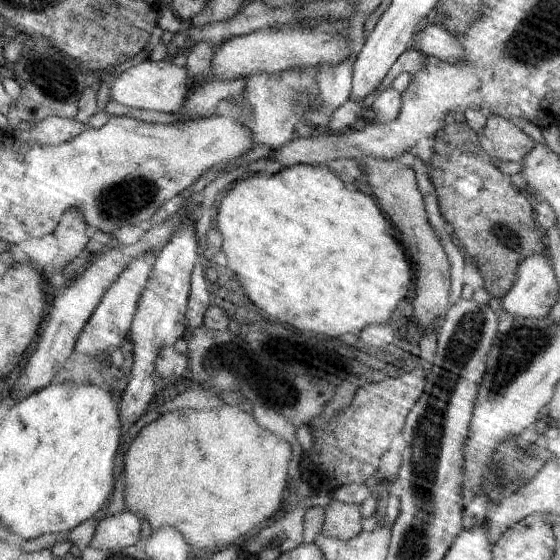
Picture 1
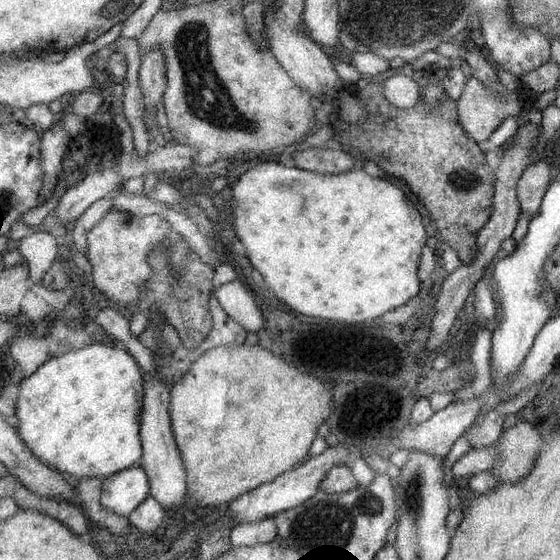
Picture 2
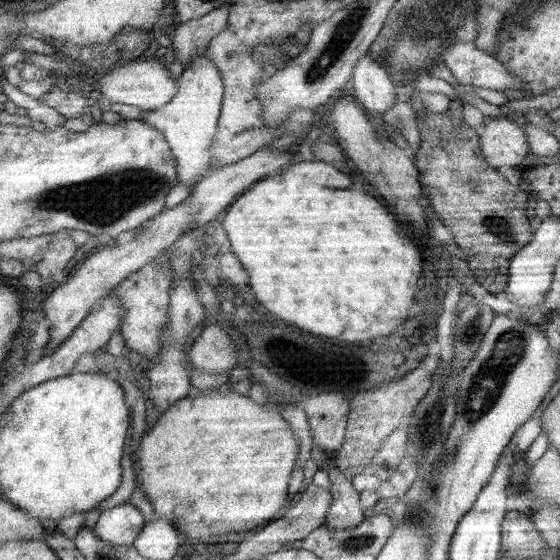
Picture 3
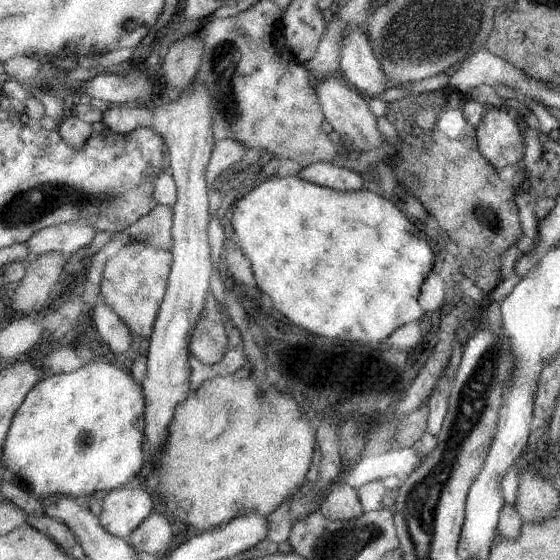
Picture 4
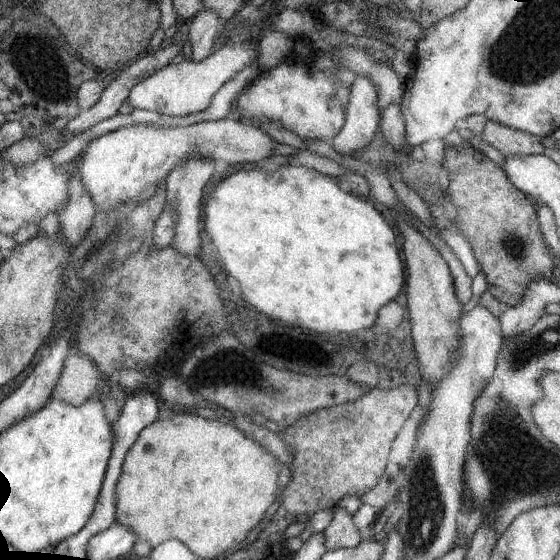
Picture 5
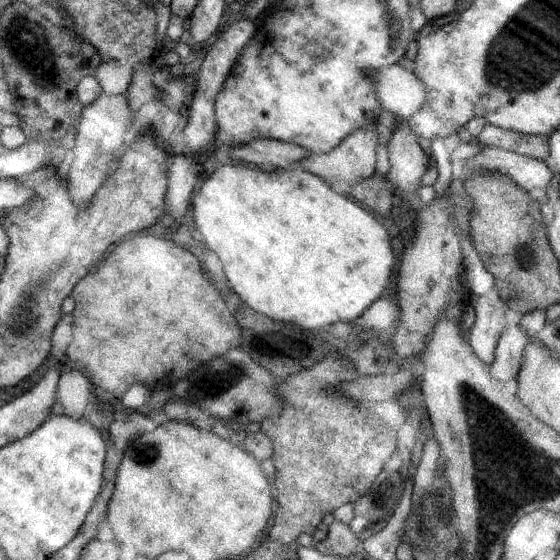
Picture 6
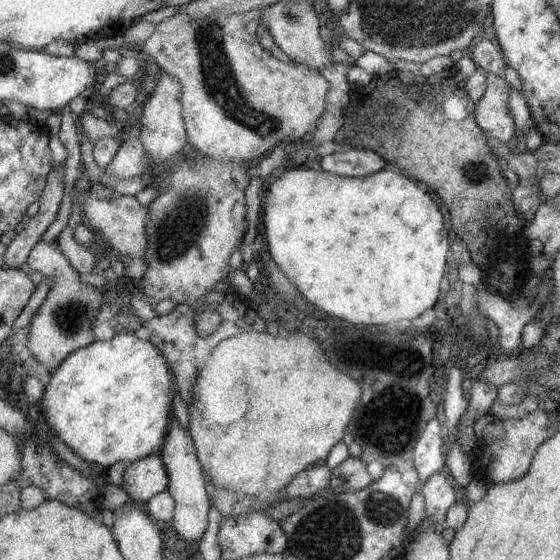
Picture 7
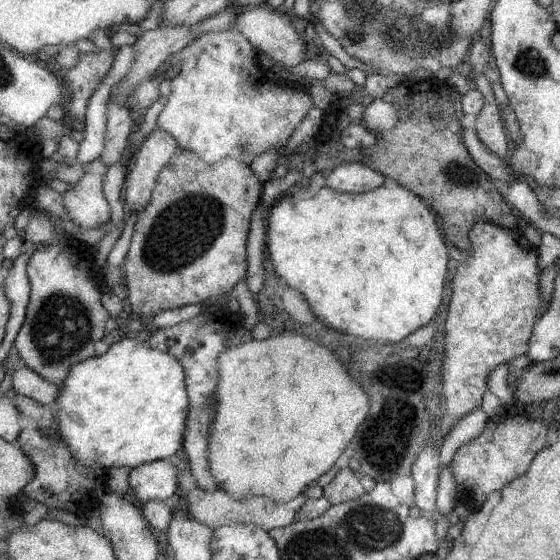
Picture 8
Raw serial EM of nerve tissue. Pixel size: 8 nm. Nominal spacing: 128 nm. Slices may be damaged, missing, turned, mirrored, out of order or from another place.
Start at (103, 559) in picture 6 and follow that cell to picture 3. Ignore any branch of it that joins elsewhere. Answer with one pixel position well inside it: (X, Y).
(120, 525)

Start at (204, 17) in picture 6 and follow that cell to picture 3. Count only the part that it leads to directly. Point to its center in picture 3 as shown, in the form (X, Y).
(189, 122)

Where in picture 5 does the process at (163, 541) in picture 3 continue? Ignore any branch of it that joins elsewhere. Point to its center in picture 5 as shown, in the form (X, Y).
(173, 558)

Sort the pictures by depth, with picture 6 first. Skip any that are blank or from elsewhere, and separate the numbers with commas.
6, 5, 1, 3, 4, 2, 7, 8

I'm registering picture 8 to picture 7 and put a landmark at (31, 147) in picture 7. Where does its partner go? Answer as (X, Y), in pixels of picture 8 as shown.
(29, 159)

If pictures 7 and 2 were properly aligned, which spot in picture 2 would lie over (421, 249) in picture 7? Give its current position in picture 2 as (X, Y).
(403, 245)

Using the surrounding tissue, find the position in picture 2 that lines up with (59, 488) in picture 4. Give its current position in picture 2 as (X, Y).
(54, 479)

